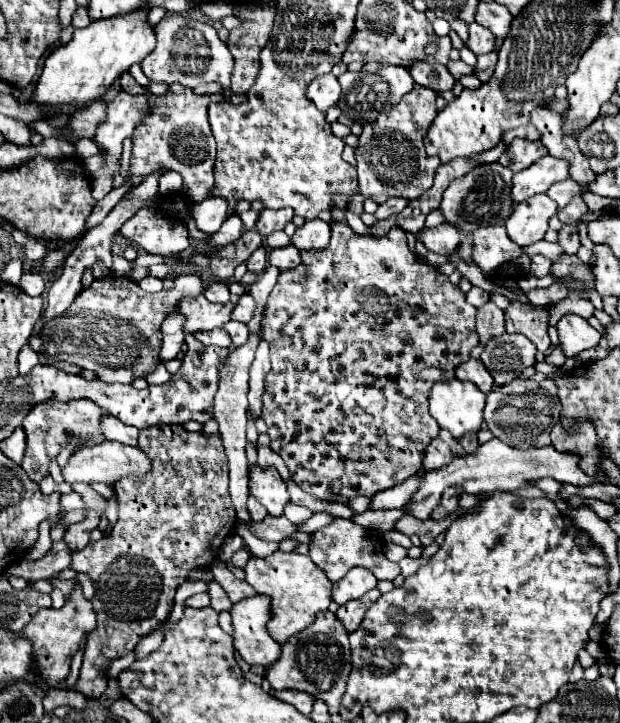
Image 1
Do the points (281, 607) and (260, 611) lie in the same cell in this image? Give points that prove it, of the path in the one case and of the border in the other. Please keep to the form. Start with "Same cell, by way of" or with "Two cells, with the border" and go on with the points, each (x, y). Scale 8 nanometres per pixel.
Two cells, with the border (255, 594), (267, 595), (267, 598), (270, 598), (271, 617), (266, 627), (272, 639), (281, 646)

